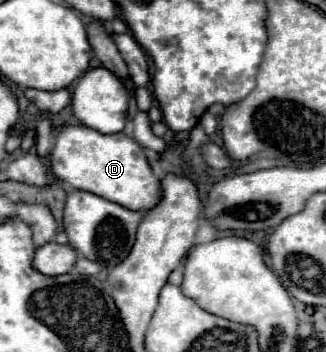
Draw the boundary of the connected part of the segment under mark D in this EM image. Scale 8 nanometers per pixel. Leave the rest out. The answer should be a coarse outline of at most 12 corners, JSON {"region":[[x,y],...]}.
{"region":[[84,125],[56,131],[50,169],[132,211],[160,181],[142,145]]}

